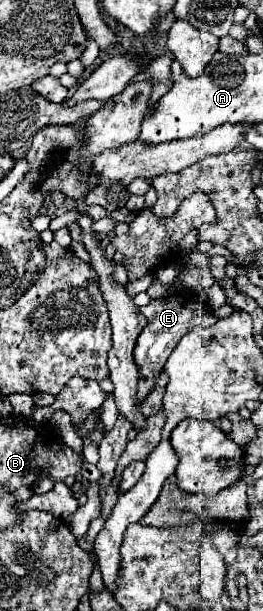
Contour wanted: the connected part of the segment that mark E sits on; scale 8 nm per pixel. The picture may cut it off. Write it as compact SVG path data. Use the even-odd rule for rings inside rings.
M172 292L164 298L154 298L154 300L150 300L150 304L146 304L138 310L148 320L148 324L140 332L140 336L136 340L136 346L134 346L134 362L136 362L138 372L140 372L136 400L140 404L152 392L152 388L156 386L156 382L148 382L148 380L160 376L160 372L164 368L164 362L168 360L170 352L176 348L178 340L196 326L212 326L218 318L214 316L214 310L206 302L184 302L182 292Z

